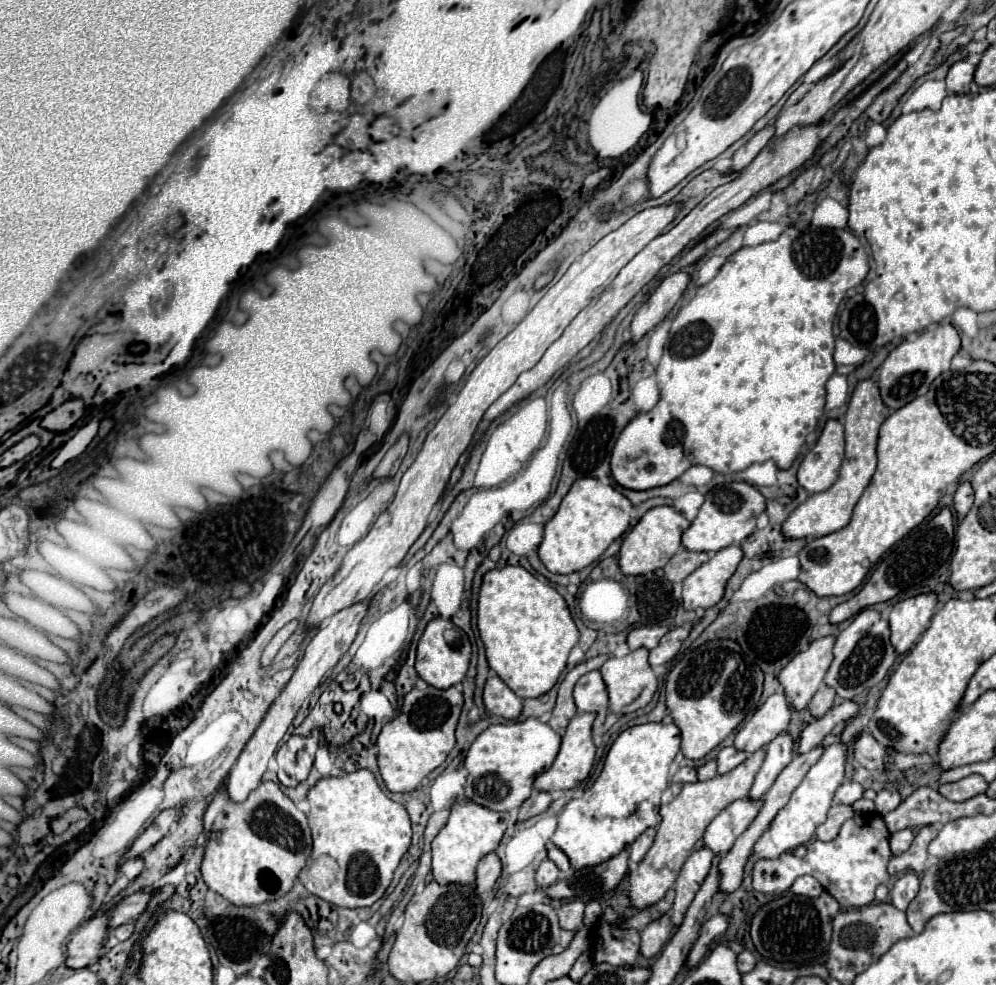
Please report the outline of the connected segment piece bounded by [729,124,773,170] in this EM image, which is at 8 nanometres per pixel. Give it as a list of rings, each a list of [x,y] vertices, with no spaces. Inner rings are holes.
[[[765,126],[763,130],[759,130],[745,146],[741,146],[735,154],[733,154],[733,166],[729,170],[743,170],[765,146],[767,142],[773,138],[773,126]]]

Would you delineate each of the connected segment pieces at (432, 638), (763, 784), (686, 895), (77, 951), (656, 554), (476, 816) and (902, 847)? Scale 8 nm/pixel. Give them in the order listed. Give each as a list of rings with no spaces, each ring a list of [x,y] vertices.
[[[435,618],[427,624],[427,628],[417,644],[415,670],[429,686],[447,690],[465,678],[467,668],[469,668],[469,658],[471,658],[471,642],[469,642],[467,634],[459,626],[455,626],[451,620]]]
[[[779,734],[773,742],[769,742],[767,758],[765,758],[761,770],[757,772],[753,788],[749,792],[751,800],[761,800],[765,796],[765,792],[773,786],[773,782],[781,774],[781,770],[791,762],[793,748],[795,748],[795,742],[791,740],[789,734]]]
[[[699,848],[683,864],[681,874],[675,882],[675,892],[677,892],[675,904],[669,914],[673,926],[681,926],[689,904],[693,902],[697,890],[701,888],[703,880],[707,878],[707,874],[711,870],[711,862],[713,862],[713,852],[709,848]]]
[[[109,912],[85,920],[67,942],[67,966],[85,968],[99,960],[99,956],[118,944],[109,924]]]
[[[671,506],[651,508],[625,536],[619,552],[619,566],[625,576],[649,574],[663,568],[679,550],[681,550],[681,534],[689,528],[689,522]]]
[[[467,798],[457,800],[451,806],[451,814],[449,814],[445,828],[431,842],[435,880],[439,884],[451,884],[451,882],[471,884],[471,882],[475,882],[477,862],[485,854],[497,850],[497,846],[505,834],[507,822],[509,822],[509,812],[493,812]]]
[[[899,830],[899,832],[895,832],[891,836],[891,852],[893,852],[893,856],[903,854],[911,846],[911,840],[913,840],[913,832],[911,830]]]

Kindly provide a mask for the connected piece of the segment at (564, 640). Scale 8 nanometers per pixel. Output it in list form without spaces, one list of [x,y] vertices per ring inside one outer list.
[[[521,566],[495,568],[483,576],[477,626],[489,668],[497,672],[519,698],[539,698],[547,694],[565,670],[567,656],[579,640],[579,630],[563,596]]]

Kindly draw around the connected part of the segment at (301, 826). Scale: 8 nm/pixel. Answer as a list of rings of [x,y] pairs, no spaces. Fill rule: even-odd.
[[[261,782],[243,804],[231,804],[225,802],[225,798],[227,797],[220,798],[217,793],[204,814],[203,827],[208,832],[223,810],[223,818],[219,818],[215,824],[215,828],[221,830],[221,836],[205,844],[205,858],[201,864],[205,884],[235,906],[257,906],[263,902],[279,900],[293,888],[293,882],[297,880],[311,854],[311,832],[305,814],[295,808],[295,804],[281,792],[281,786],[277,782]]]

